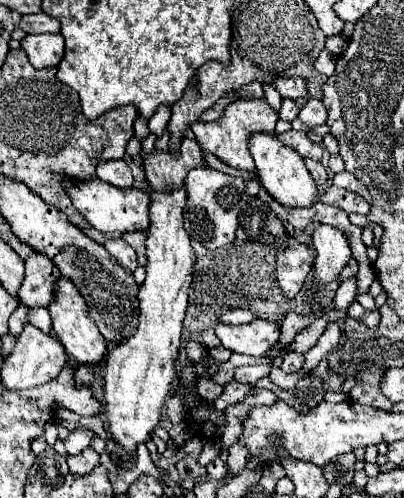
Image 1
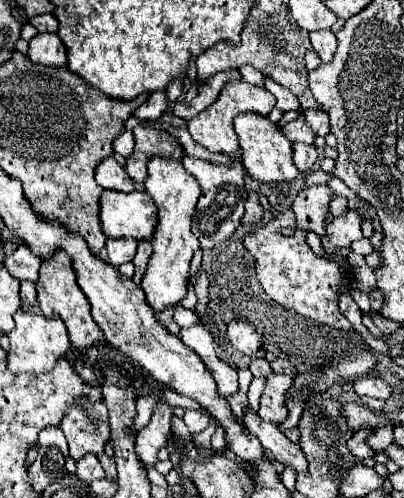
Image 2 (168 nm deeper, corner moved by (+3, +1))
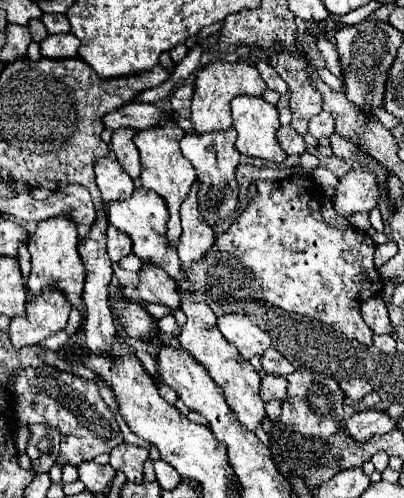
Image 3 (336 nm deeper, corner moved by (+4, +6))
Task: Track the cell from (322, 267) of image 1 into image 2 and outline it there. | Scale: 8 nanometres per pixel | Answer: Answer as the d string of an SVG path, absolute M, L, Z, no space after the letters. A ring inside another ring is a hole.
M353 209L345 213L347 217L337 217L325 227L325 235L321 237L323 251L335 255L339 249L349 249L353 241L361 239L361 215Z

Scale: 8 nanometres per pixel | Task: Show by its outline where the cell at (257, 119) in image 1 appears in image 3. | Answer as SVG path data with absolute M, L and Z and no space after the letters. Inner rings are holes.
M214 60L202 70L196 72L194 80L194 96L192 96L192 116L190 120L196 126L196 132L214 132L232 126L230 120L230 100L240 94L260 96L266 90L264 80L260 78L258 70L248 62L220 62Z

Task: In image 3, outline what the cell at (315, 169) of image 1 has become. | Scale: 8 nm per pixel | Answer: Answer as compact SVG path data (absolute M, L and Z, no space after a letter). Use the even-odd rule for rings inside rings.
M280 126L278 132L276 132L276 140L280 144L280 148L286 152L286 154L304 154L306 152L306 142L300 134L296 134L292 130L292 126Z

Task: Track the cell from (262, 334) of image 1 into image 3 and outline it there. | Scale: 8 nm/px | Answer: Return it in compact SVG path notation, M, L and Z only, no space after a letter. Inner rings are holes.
M224 314L218 318L218 330L236 346L238 360L248 362L252 356L262 356L272 346L270 336L242 314Z

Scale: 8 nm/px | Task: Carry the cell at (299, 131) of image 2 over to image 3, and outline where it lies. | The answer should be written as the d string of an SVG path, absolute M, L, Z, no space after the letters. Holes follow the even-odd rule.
M282 52L274 54L270 62L290 90L290 110L292 110L290 126L300 136L304 136L308 132L310 118L322 112L322 96L312 86L312 76L308 72L310 58L306 58L304 54L290 56Z

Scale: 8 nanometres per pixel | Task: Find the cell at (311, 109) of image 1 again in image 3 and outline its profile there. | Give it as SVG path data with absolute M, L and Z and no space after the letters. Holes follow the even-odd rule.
M320 112L318 116L314 116L310 120L310 130L308 130L316 140L324 138L324 136L330 136L334 132L334 120L328 112Z

